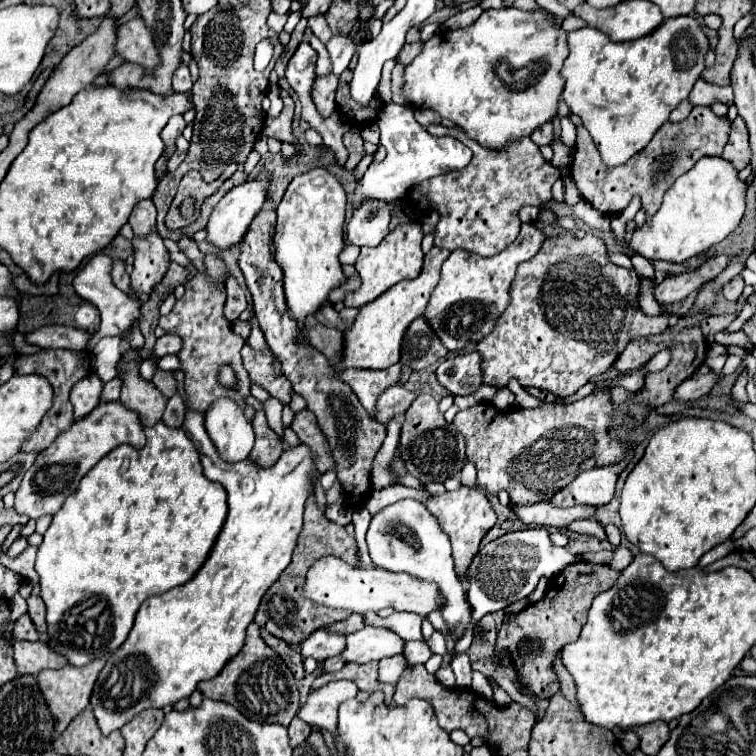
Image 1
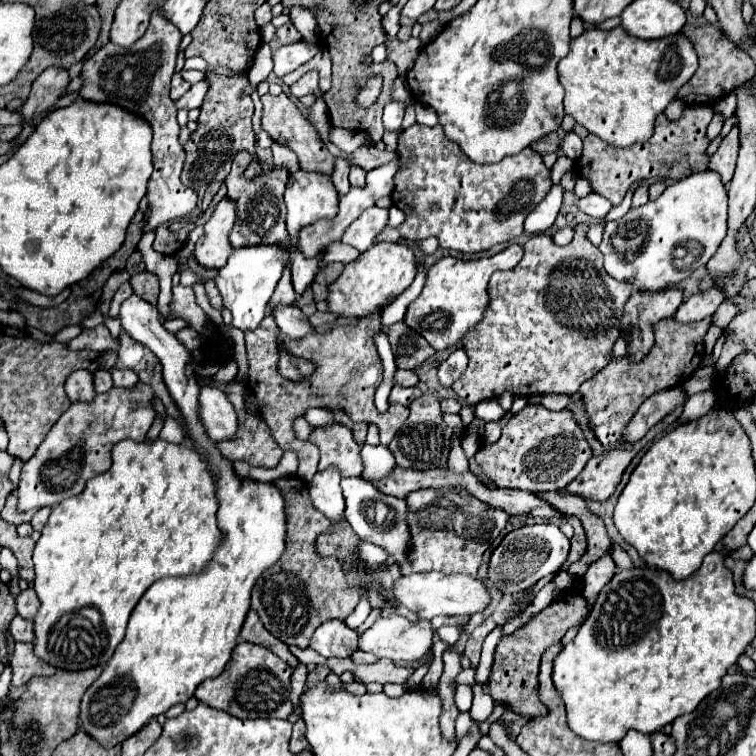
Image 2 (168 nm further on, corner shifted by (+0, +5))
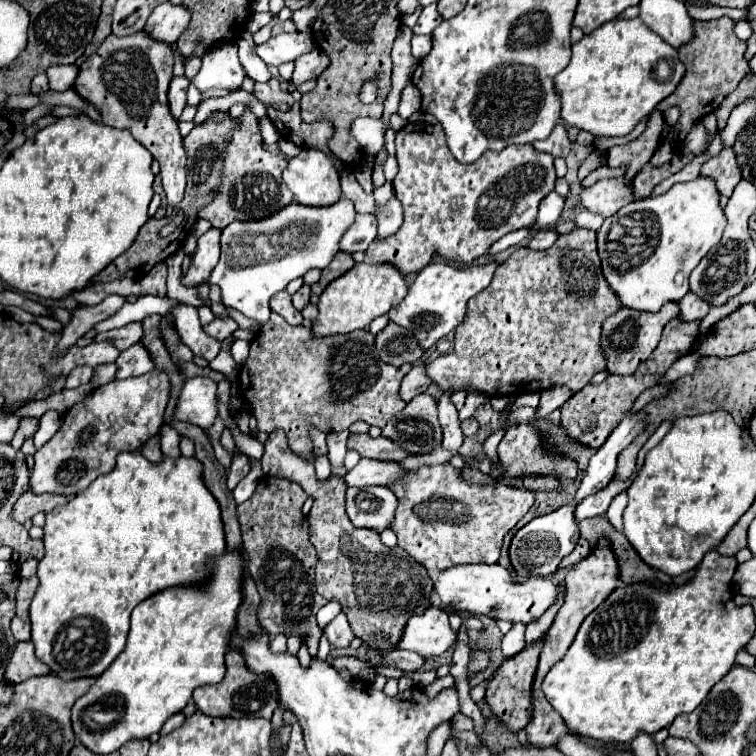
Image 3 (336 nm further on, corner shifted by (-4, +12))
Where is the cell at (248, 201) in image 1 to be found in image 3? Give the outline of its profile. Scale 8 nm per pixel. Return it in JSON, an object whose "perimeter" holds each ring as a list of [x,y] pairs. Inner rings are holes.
{"perimeter":[[[211,228],[199,238],[197,250],[191,256],[191,266],[181,276],[181,282],[185,286],[199,286],[207,282],[211,270],[219,260],[219,238],[221,238],[221,230],[217,228]]]}

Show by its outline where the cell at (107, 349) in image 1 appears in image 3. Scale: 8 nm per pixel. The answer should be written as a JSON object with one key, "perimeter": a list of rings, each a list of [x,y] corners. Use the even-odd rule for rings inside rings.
{"perimeter":[[[164,423],[160,430],[160,444],[161,451],[165,456],[173,459],[178,458],[181,455],[179,449],[180,435],[167,423]]]}

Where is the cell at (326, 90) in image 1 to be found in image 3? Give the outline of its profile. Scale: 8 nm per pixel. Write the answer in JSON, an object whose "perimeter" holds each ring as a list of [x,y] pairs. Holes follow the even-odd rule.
{"perimeter":[[[313,50],[309,54],[303,54],[295,60],[295,72],[291,76],[291,82],[295,86],[319,76],[325,68],[329,66],[329,58],[325,52],[319,52],[319,50]]]}

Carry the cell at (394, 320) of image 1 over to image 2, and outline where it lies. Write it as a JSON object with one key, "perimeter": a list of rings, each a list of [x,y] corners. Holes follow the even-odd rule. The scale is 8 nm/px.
{"perimeter":[[[383,305],[379,311],[373,311],[365,317],[357,317],[355,323],[337,325],[337,327],[329,329],[327,333],[313,333],[309,337],[305,335],[305,339],[299,339],[299,341],[285,339],[285,335],[281,335],[281,331],[275,327],[275,319],[269,313],[259,323],[257,329],[245,331],[247,357],[249,357],[248,387],[253,389],[257,399],[263,403],[263,409],[259,413],[265,419],[265,423],[269,425],[273,439],[279,443],[279,447],[283,451],[291,449],[299,455],[297,477],[305,479],[307,483],[317,473],[320,454],[318,448],[311,442],[299,441],[293,435],[293,419],[303,415],[305,409],[309,409],[309,407],[323,407],[323,409],[341,407],[357,423],[361,423],[361,421],[375,423],[379,427],[381,445],[391,443],[391,439],[395,437],[395,433],[399,431],[399,427],[405,423],[405,419],[409,415],[409,409],[403,405],[391,405],[385,415],[381,415],[373,405],[375,389],[383,381],[383,365],[381,365],[381,357],[377,353],[373,337],[383,331],[381,311],[385,307],[387,305]],[[281,347],[285,347],[287,351],[291,351],[297,357],[305,357],[305,359],[317,363],[317,371],[309,379],[301,379],[301,381],[289,381],[289,379],[281,377],[277,371],[277,351]]]}

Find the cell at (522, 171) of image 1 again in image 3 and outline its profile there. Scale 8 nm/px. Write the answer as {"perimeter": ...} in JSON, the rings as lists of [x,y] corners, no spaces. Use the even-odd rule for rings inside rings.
{"perimeter":[[[407,122],[395,138],[397,144],[397,162],[399,172],[393,180],[395,196],[403,204],[405,222],[389,240],[375,240],[365,254],[367,264],[391,264],[399,270],[399,274],[409,276],[411,272],[419,272],[425,268],[435,254],[451,260],[471,264],[475,258],[483,256],[493,242],[501,236],[519,230],[533,228],[537,222],[539,202],[553,190],[555,184],[555,166],[553,156],[537,152],[531,144],[509,146],[501,152],[485,152],[479,160],[471,164],[463,164],[453,158],[447,148],[445,134],[441,124],[427,122]]]}

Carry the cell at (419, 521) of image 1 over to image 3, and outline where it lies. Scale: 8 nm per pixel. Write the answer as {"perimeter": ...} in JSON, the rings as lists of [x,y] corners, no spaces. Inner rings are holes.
{"perimeter":[[[385,486],[349,488],[345,494],[345,512],[357,528],[373,528],[383,532],[393,520],[397,498]]]}

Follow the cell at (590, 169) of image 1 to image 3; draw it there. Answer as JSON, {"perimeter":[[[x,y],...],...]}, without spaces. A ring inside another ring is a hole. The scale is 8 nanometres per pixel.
{"perimeter":[[[653,112],[645,132],[625,144],[625,146],[613,146],[607,152],[607,166],[627,166],[627,178],[633,178],[653,156],[653,152],[659,146],[659,138],[661,138],[661,130],[663,130],[663,114],[661,112]]]}

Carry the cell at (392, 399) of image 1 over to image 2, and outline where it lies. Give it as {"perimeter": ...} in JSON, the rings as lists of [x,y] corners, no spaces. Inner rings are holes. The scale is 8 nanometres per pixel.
{"perimeter":[[[395,385],[391,389],[391,395],[389,395],[389,403],[395,405],[409,405],[413,399],[417,399],[421,395],[421,391],[417,387],[401,387],[401,385]]]}

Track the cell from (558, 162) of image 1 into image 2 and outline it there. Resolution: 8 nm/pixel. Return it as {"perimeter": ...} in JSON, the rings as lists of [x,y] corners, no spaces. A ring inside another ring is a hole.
{"perimeter":[[[561,155],[561,157],[557,157],[557,161],[555,161],[555,165],[553,165],[553,169],[551,169],[552,183],[559,183],[561,177],[563,177],[565,173],[569,173],[569,171],[573,171],[573,165],[575,165],[575,161],[573,161],[573,159],[569,159],[569,157],[565,157],[565,155]]]}

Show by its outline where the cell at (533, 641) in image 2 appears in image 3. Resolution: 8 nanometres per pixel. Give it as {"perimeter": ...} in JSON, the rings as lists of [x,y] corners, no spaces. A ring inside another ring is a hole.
{"perimeter":[[[541,640],[537,644],[533,644],[533,646],[527,646],[517,656],[505,660],[501,664],[501,668],[497,670],[495,678],[489,682],[489,688],[487,688],[485,700],[487,700],[489,708],[491,708],[491,712],[513,734],[523,730],[529,724],[531,716],[533,716],[531,686],[533,686],[533,678],[535,678],[535,670],[537,670],[537,656],[539,656],[539,652],[541,652]]]}

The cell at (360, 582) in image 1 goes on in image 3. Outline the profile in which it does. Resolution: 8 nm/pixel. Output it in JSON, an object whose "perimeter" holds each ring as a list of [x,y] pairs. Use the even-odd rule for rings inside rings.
{"perimeter":[[[499,564],[453,566],[443,570],[435,580],[435,596],[439,598],[439,604],[443,608],[521,624],[539,620],[547,612],[547,608],[557,602],[559,594],[561,594],[559,582],[539,576],[513,580],[511,572]]]}

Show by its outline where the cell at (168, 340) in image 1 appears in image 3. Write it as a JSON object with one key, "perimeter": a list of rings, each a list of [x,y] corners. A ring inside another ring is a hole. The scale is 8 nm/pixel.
{"perimeter":[[[217,318],[217,320],[211,322],[209,326],[205,326],[205,332],[207,332],[209,336],[217,338],[217,340],[223,340],[223,338],[227,338],[229,334],[233,334],[237,328],[239,328],[239,326],[237,326],[237,322],[235,322],[233,318],[225,318],[225,320]]]}

